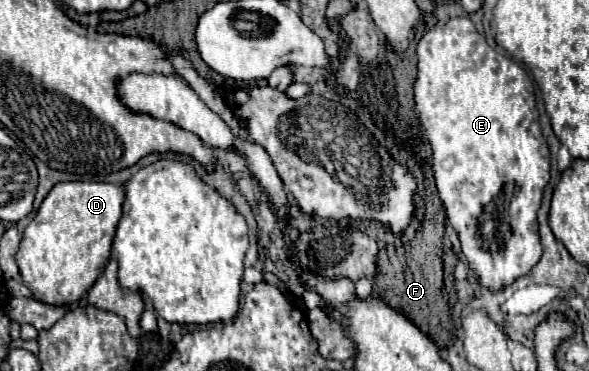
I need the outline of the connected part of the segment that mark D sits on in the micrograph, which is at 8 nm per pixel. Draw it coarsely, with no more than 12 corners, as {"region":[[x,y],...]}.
{"region":[[62,181],[16,255],[36,299],[70,305],[110,257],[124,185]]}

